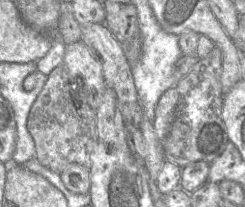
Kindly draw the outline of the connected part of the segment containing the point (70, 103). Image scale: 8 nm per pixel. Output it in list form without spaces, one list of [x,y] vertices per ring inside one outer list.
[[[63,63],[47,76],[30,109],[27,128],[35,143],[36,159],[44,167],[57,174],[71,163],[91,169],[91,155],[99,142],[96,111],[87,103],[82,78],[70,77]]]

